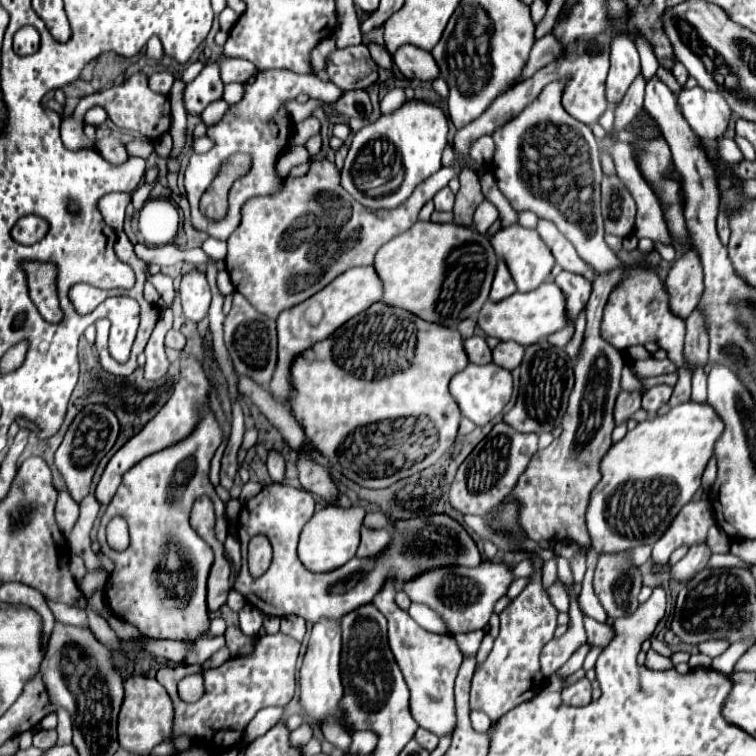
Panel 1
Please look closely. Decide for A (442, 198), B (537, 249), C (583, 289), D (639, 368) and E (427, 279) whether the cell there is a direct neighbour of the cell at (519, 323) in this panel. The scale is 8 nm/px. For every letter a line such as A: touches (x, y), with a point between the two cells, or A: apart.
A: apart
B: touches (534, 288)
C: touches (564, 297)
D: apart
E: touches (481, 308)

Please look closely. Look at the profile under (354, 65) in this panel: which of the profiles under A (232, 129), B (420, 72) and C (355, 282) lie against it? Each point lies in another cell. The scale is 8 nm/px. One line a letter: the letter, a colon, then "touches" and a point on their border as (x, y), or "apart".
A: touches (335, 85)
B: apart
C: apart

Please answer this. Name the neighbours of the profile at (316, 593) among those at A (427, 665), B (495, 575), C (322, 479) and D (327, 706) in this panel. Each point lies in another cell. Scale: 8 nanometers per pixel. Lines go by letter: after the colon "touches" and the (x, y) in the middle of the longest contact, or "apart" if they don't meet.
A: touches (382, 588)
B: touches (421, 573)
C: touches (306, 491)
D: touches (326, 617)

